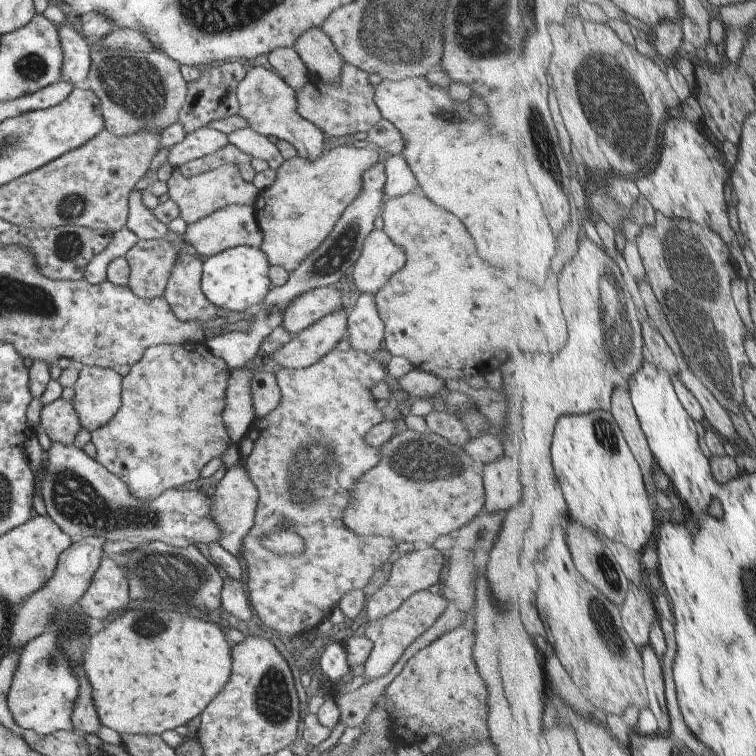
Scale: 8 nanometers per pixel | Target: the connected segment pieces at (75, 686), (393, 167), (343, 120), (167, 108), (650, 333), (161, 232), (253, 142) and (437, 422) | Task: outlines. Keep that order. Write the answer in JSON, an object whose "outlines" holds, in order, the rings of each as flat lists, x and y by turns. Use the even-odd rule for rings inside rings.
{"outlines":[[[58,630,36,636,22,649,18,668,14,672,7,694,7,706,16,724,22,729,32,730,40,735,54,734,58,730,74,730,72,713,80,692,78,678,72,674,70,662,64,650,58,648]],[[402,154,391,155,385,161,385,174,387,198,402,196,403,194,412,193,418,186,418,180,408,166,408,160,404,160]],[[344,62,340,80,336,84,322,82,320,78,309,75,308,82,294,88,296,93,296,112,315,124,320,130,334,138,352,136,356,132,368,132,383,119,376,102,374,102,374,86,369,82,367,74,358,66]],[[91,49,90,70,88,80,92,92,100,99,102,114,104,115,104,126,106,130,116,136,130,136,138,130,167,130,170,125,179,122,179,112,187,95,187,80,184,80,180,65,176,60,168,58,166,54,150,50,143,51,121,51]],[[644,321,642,323,645,336,645,355,651,362,658,364,660,368,668,370,672,376,678,378,682,366,680,366,676,352,672,350,672,346,666,342,662,332,652,322]],[[132,188,128,194,128,202,129,215,126,226,128,229,139,239,156,240,166,237,167,226,154,216,154,210,143,204,142,190]],[[252,129,236,130,227,136,236,148,251,157,266,160,273,170,278,170,280,164,285,161,276,145,270,142,267,136]],[[433,408,432,412,424,417,427,429,435,433,442,433,442,438,450,444,463,448,471,438,458,417,449,412,439,411]]]}

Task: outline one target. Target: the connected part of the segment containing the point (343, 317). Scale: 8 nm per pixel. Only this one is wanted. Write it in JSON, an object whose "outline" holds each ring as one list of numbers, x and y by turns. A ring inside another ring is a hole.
{"outline":[[342,306,340,310,326,314,304,332,295,334,293,339,278,348,266,359,274,360,286,368,310,368,320,362,330,350,337,347,338,342,347,336,347,318,350,307]]}

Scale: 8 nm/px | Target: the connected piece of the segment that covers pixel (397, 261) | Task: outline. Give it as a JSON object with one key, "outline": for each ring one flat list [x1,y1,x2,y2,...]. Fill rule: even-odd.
{"outline":[[383,230,368,234,360,258,354,264,353,277,357,292,376,296,390,277,406,264,406,254]]}

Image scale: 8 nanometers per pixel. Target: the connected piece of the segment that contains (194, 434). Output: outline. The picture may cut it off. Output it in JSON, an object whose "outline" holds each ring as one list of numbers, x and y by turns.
{"outline":[[194,343,194,344,182,344,166,346,166,344,160,344,160,346,152,346,144,352,144,356,136,364,131,366,131,371,123,377,121,386,121,405,120,410,116,412,116,416,104,424,102,428,91,432,91,442,96,447,96,460,108,469,108,472,115,474,126,482,126,486,132,490,130,494,138,500,154,500,157,496,160,496,162,492,168,489,178,489,186,482,192,482,200,476,204,475,205,466,212,460,217,460,221,454,231,444,230,438,228,438,228,432,226,432,226,426,224,426,224,418,222,418,222,412,224,412,224,406,226,406,226,388,228,388,228,378,230,378,231,370,226,364,225,360,220,357,214,357,206,344]]}

